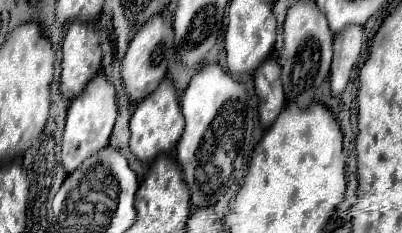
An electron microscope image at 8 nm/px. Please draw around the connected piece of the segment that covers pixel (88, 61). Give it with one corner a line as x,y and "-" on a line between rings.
74,21
62,43
62,75
60,93
74,99
84,91
84,85
100,71
102,49
100,35
92,23

